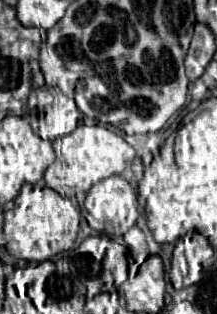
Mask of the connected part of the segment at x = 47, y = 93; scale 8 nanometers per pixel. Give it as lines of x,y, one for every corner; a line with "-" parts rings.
42,87
36,89
38,95
38,135
54,143
54,139
68,135
80,121
80,111
74,99
66,97
60,89

